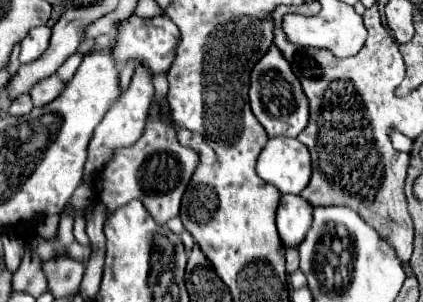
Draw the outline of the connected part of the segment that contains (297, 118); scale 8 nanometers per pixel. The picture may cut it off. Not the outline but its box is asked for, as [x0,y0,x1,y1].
[250,45,308,137]

